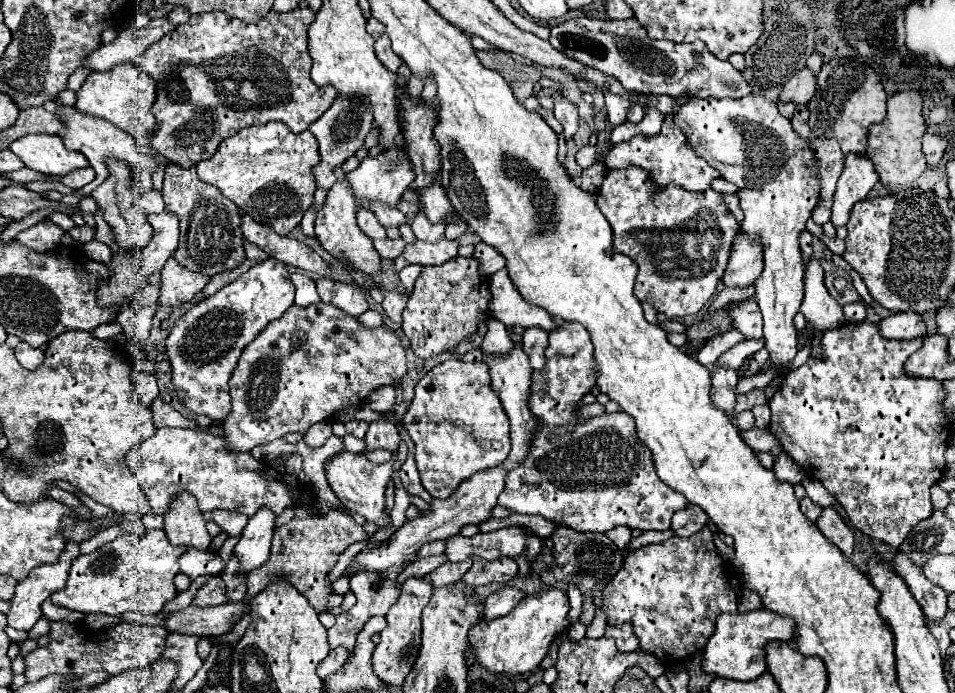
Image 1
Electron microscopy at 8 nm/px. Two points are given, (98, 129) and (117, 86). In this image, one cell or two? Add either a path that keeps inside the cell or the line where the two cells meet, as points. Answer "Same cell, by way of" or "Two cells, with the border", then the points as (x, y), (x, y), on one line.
Two cells, with the border (75, 107), (83, 115), (107, 120), (111, 124), (115, 124), (115, 127), (123, 130), (123, 132), (128, 132), (135, 139), (138, 150), (147, 155)

